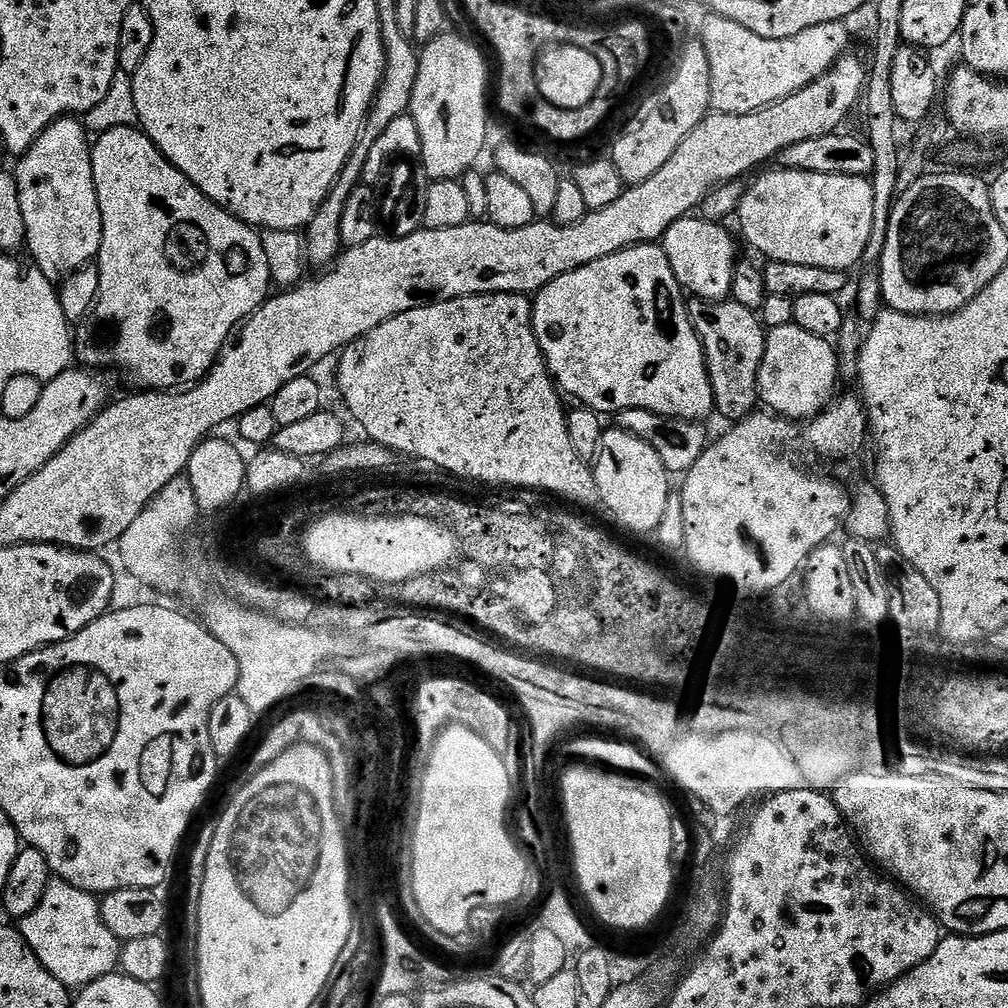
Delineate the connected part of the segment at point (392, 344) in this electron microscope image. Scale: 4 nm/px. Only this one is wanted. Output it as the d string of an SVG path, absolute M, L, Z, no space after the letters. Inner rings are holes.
M487 292L485 296L463 296L453 300L437 300L424 304L421 308L406 310L382 326L370 330L361 340L355 340L339 353L340 365L336 368L336 388L348 407L348 412L364 427L364 432L373 444L381 444L393 454L401 452L404 456L413 456L416 460L425 460L444 472L453 472L464 480L481 480L484 484L509 484L512 488L541 488L544 492L553 492L572 504L581 504L584 508L601 507L600 491L593 465L570 446L570 434L566 434L566 408L560 405L561 393L558 391L544 361L538 338L532 329L532 300L519 292Z

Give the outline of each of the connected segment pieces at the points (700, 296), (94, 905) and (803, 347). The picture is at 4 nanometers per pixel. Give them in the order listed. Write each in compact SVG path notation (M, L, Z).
M685 218L674 222L662 237L666 258L670 258L670 270L678 278L680 287L689 297L698 300L727 300L732 295L732 279L738 253L730 233L723 223L703 218Z
M49 879L42 902L19 920L18 931L38 962L69 990L82 989L98 978L113 975L120 967L122 941L114 938L106 922L102 922L100 900L65 880Z
M788 324L769 329L766 334L766 350L763 352L762 366L759 367L759 394L761 403L775 415L789 420L811 421L812 417L823 412L834 399L838 385L838 362L836 349L831 339L810 334L810 330L802 330L797 324Z

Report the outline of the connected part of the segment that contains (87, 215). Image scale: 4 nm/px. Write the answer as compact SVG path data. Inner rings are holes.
M61 118L55 120L30 146L30 150L19 157L17 168L14 168L14 175L18 182L18 198L22 198L22 218L26 218L26 252L32 255L31 263L40 269L44 279L59 282L65 276L69 276L74 270L85 268L86 265L93 263L100 255L102 246L102 210L98 206L98 194L94 186L94 166L92 165L92 149L90 147L90 136L83 123L76 118Z

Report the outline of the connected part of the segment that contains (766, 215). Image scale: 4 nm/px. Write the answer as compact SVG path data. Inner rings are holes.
M774 168L745 187L736 211L749 244L765 259L847 271L857 267L870 238L874 192L867 177Z

